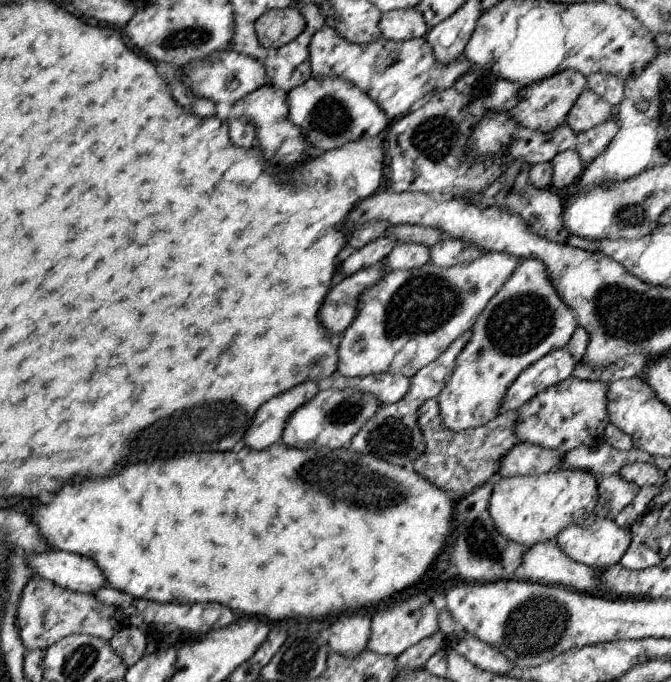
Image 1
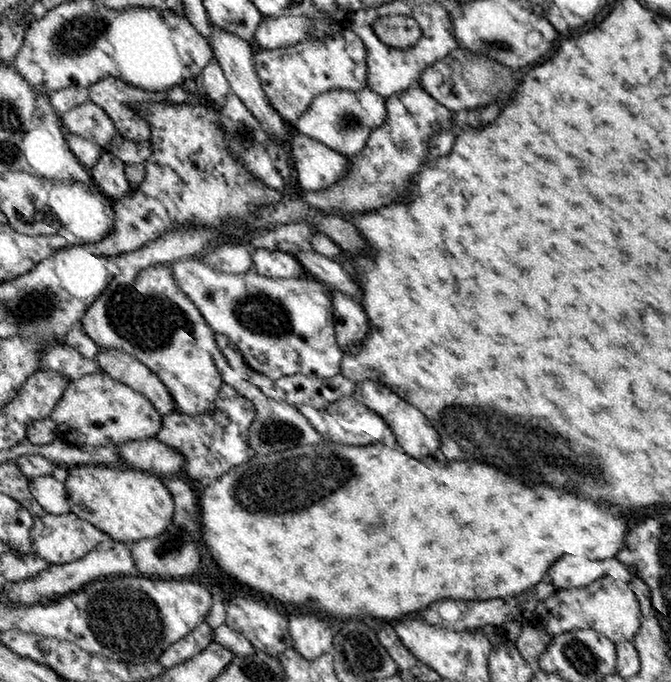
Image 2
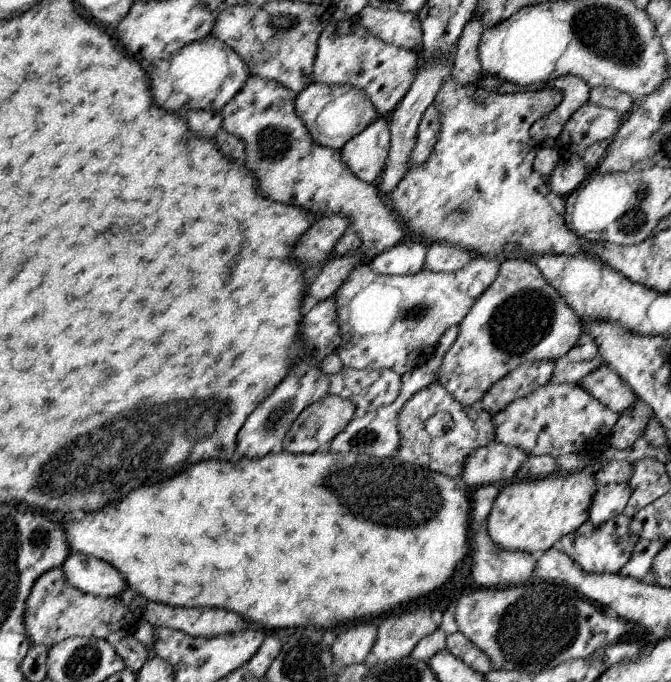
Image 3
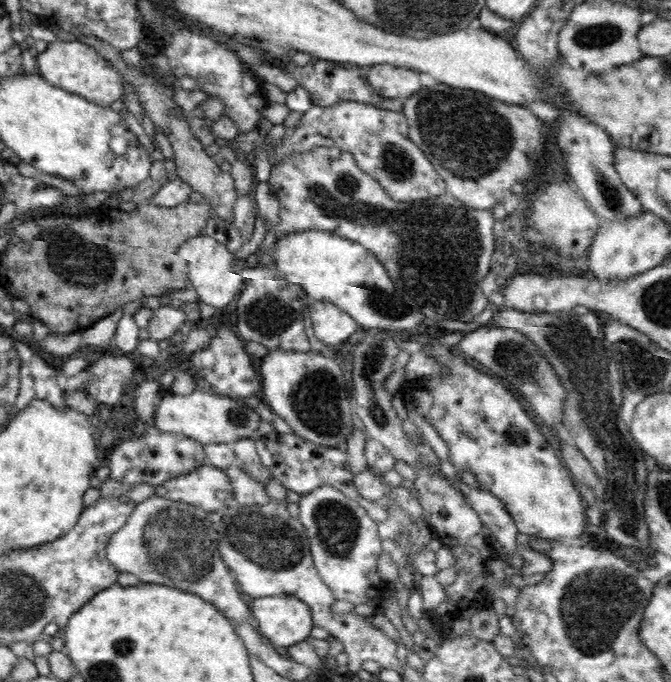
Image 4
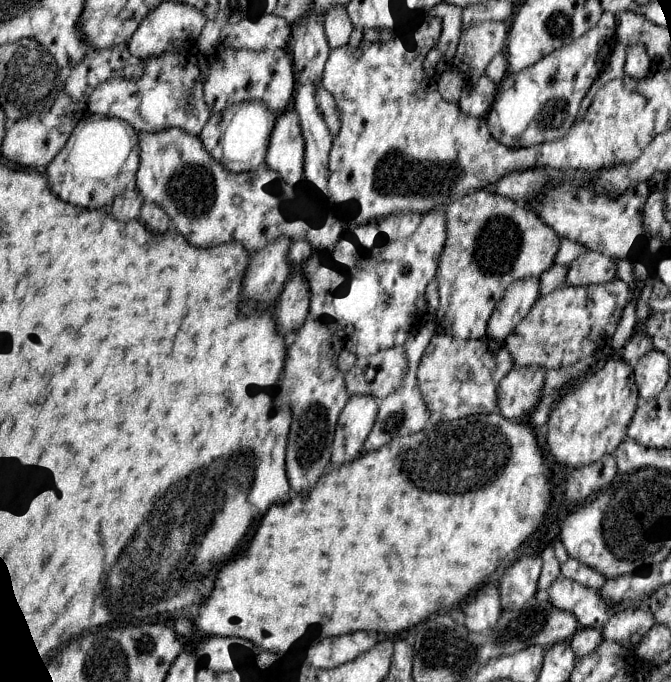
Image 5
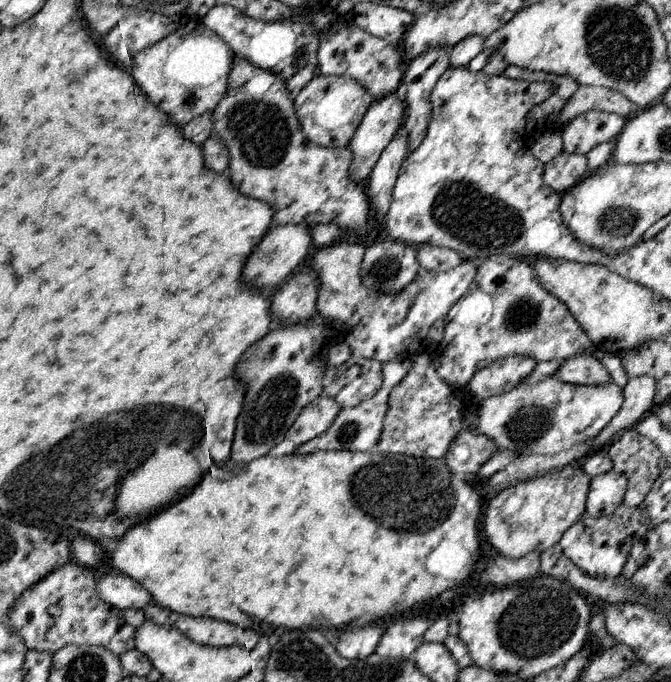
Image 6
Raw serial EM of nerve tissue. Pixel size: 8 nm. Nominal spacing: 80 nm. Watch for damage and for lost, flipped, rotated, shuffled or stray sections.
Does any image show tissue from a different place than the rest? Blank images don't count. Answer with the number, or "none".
4

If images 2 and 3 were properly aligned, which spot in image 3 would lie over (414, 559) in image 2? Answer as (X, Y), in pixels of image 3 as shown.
(248, 565)

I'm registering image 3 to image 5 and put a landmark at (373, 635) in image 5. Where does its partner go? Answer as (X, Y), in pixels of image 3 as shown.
(248, 624)

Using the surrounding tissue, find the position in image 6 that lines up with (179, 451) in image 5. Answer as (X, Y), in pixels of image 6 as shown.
(150, 384)

